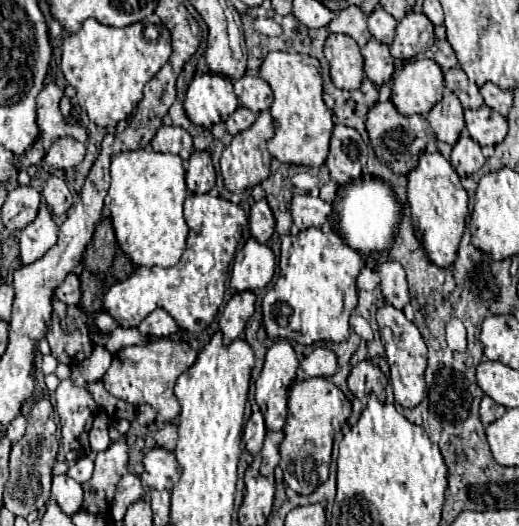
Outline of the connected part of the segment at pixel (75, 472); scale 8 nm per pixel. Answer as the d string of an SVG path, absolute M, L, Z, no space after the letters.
M90 451L88 455L80 457L70 469L68 469L68 475L72 479L76 479L78 483L86 483L90 477L92 477L92 471L94 471L94 453Z

